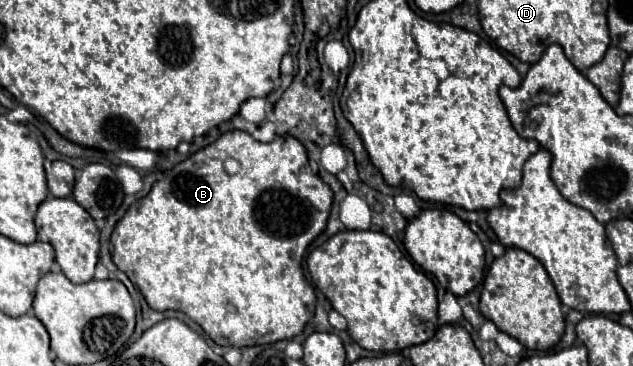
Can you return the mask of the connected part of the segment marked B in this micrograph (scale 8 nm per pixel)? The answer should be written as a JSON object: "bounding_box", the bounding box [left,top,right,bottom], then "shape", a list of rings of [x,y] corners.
{"bounding_box":[111,130,333,346],"shape":[[[241,130],[225,132],[219,140],[209,144],[207,148],[191,154],[187,160],[179,162],[171,170],[165,172],[163,180],[155,182],[151,186],[151,192],[141,198],[135,204],[129,206],[125,216],[117,222],[112,235],[111,242],[115,250],[112,251],[112,260],[115,266],[127,274],[127,278],[141,290],[147,304],[153,310],[181,310],[185,312],[193,322],[197,322],[205,334],[219,346],[255,346],[255,344],[271,344],[277,340],[289,340],[303,332],[305,324],[313,318],[315,312],[316,296],[315,290],[307,286],[305,274],[301,270],[303,254],[307,246],[325,230],[329,210],[333,202],[333,192],[327,184],[319,180],[317,174],[309,174],[309,162],[307,152],[303,144],[293,136],[277,136],[273,142],[263,144],[257,142],[253,136]]]}

